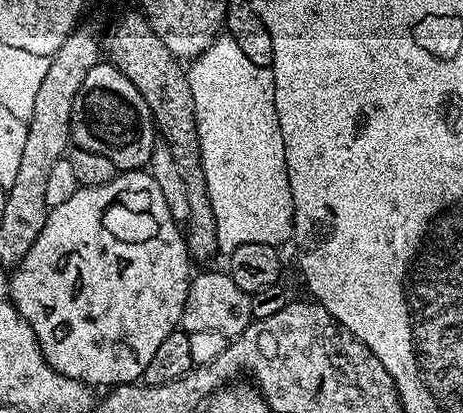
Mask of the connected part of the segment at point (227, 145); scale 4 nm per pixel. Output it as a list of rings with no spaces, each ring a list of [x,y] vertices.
[[[227,32],[218,34],[207,49],[188,63],[187,73],[191,100],[195,104],[195,128],[199,132],[199,152],[203,160],[203,176],[207,184],[207,196],[211,200],[211,212],[215,216],[218,251],[228,252],[243,244],[271,244],[280,247],[293,236],[293,206],[233,206],[241,186],[237,182],[253,182],[249,174],[261,174],[261,166],[269,162],[269,170],[277,176],[285,172],[285,149],[279,132],[279,116],[275,112],[275,80],[268,66],[254,64],[239,49],[239,44]]]

